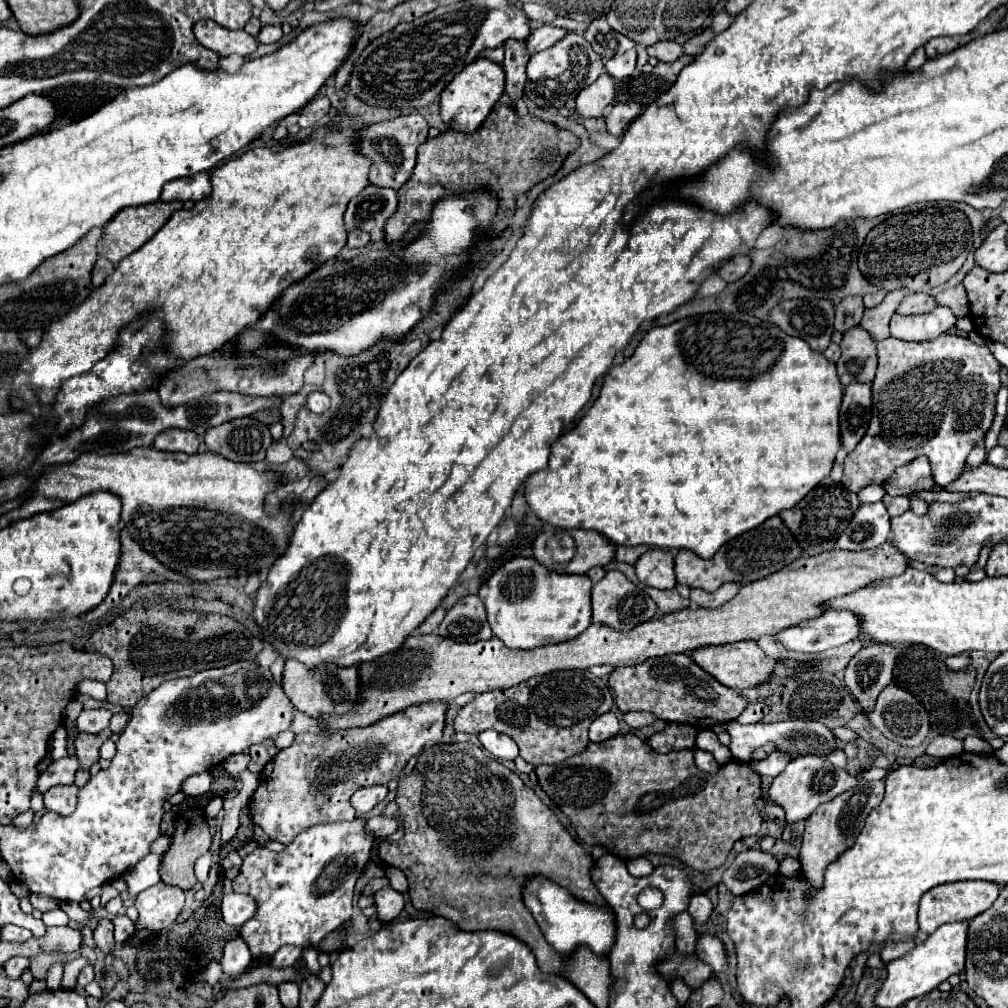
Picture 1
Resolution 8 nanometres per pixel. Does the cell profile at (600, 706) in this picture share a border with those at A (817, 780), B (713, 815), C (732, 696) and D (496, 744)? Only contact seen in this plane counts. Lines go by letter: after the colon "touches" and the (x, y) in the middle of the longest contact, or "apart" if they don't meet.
A: apart
B: touches (564, 759)
C: touches (610, 690)
D: touches (504, 734)

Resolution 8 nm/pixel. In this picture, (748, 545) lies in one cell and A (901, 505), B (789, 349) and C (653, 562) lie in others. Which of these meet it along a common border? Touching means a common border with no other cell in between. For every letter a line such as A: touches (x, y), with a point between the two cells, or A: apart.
A: apart
B: touches (726, 541)
C: touches (674, 571)

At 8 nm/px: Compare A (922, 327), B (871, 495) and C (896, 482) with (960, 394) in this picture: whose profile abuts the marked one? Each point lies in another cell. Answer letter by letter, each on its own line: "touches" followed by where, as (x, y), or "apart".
A: touches (917, 341)
B: touches (868, 485)
C: touches (911, 462)

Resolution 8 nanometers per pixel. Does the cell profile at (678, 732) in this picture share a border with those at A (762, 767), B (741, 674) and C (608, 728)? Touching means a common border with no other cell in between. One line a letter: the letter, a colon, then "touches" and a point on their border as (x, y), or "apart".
A: apart
B: apart
C: apart

